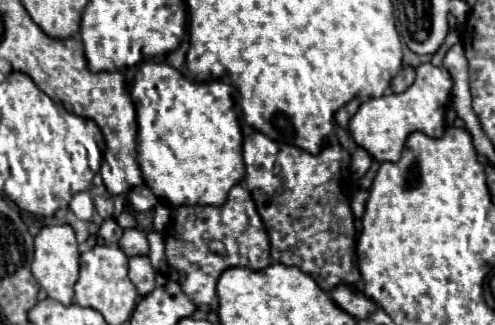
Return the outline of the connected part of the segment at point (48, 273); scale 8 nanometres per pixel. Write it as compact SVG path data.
M53 225L53 227L41 227L41 231L33 237L35 249L33 249L33 261L31 261L31 273L41 285L41 289L47 291L47 297L71 305L73 303L73 285L79 275L79 249L75 241L75 233L69 225Z

